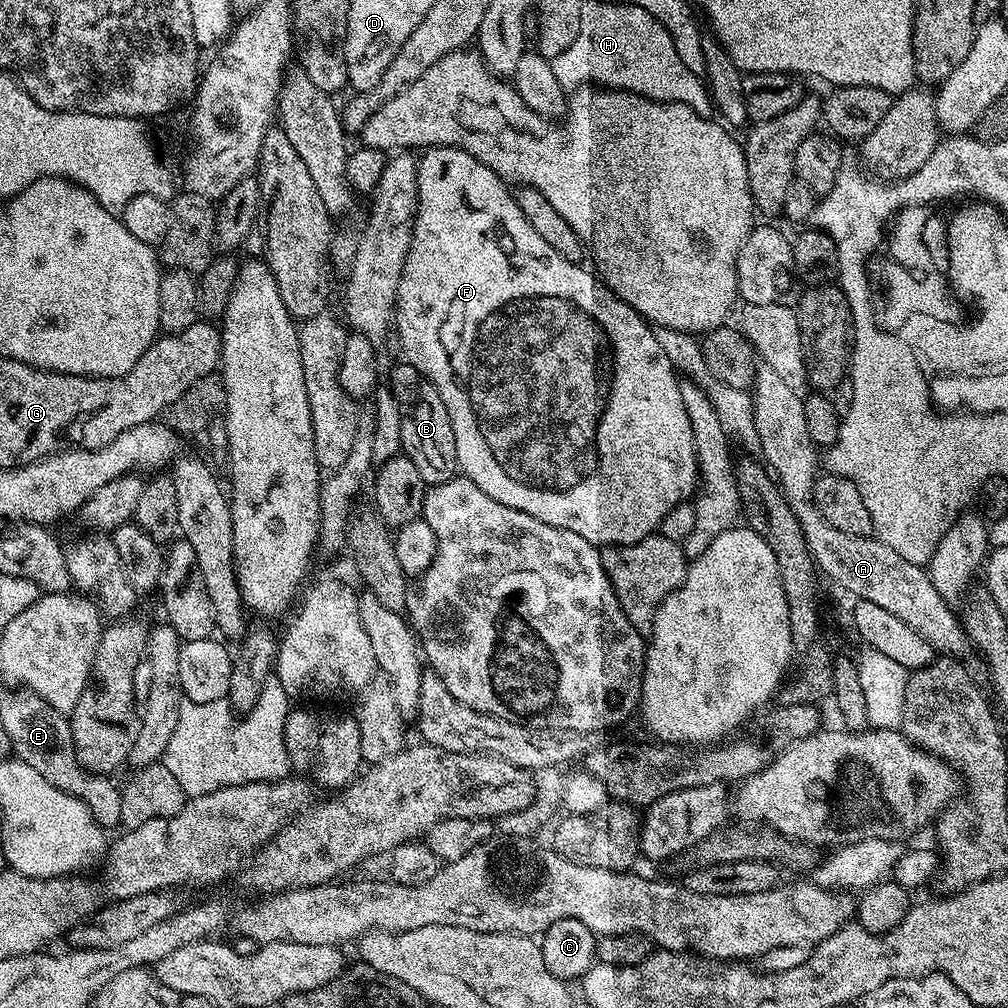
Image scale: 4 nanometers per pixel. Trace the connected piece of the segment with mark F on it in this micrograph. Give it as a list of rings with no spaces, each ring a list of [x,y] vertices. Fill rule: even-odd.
[[[439,146],[427,149],[419,157],[416,165],[416,218],[412,221],[412,241],[396,291],[394,336],[400,339],[403,359],[414,365],[435,386],[450,414],[459,471],[490,494],[490,498],[514,510],[522,510],[555,528],[574,530],[574,534],[582,534],[586,542],[597,546],[633,544],[653,535],[659,529],[662,518],[697,491],[698,460],[696,464],[696,440],[692,437],[694,425],[686,414],[686,406],[682,406],[678,373],[657,342],[655,331],[639,312],[612,295],[612,289],[589,272],[580,264],[566,262],[562,254],[555,252],[538,235],[538,230],[530,226],[526,214],[522,214],[516,205],[509,185],[494,174],[494,170],[482,166],[478,158],[465,156],[460,148]]]

